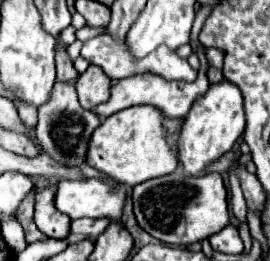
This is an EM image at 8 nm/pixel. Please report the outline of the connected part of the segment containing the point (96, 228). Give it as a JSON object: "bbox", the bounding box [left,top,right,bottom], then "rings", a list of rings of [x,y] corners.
{"bbox":[72,218,112,238],"rings":[[[80,218],[80,220],[72,220],[72,234],[80,234],[80,236],[88,236],[88,238],[96,238],[98,234],[102,234],[108,224],[112,220],[110,218]]]}

